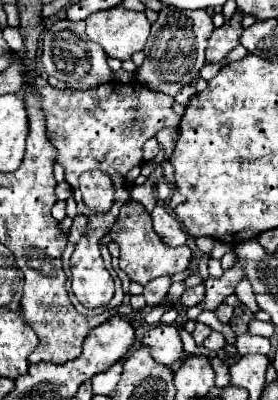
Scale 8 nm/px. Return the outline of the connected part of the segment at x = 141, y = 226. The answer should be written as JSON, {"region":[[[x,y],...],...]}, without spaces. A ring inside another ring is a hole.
{"region":[[[127,200],[113,224],[113,228],[109,230],[111,240],[115,240],[121,248],[121,256],[119,256],[119,266],[121,270],[139,284],[147,284],[157,276],[173,276],[179,272],[187,272],[191,268],[191,260],[193,260],[193,250],[189,246],[181,246],[181,248],[171,248],[165,246],[165,242],[161,242],[161,238],[153,232],[151,220],[149,220],[149,212],[145,210],[145,206],[137,200]]]}

